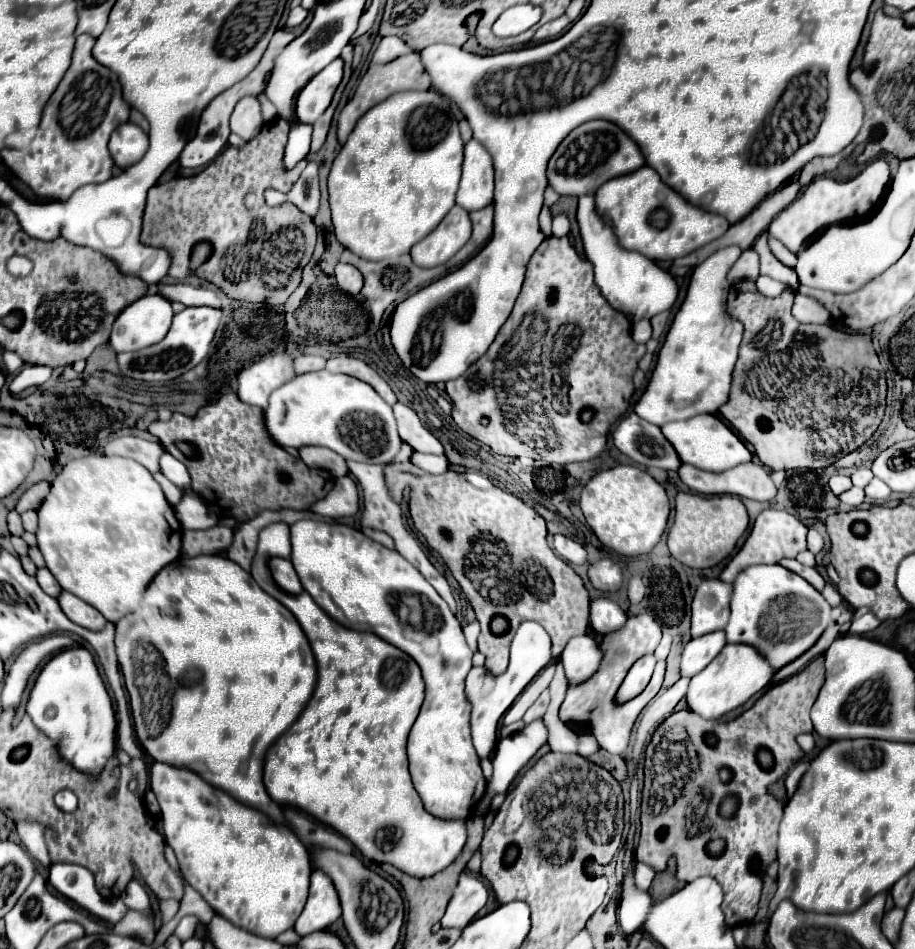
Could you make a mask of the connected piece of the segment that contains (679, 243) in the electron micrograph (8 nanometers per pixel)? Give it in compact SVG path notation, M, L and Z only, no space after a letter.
M646 165L634 173L614 177L614 181L606 181L594 195L594 201L598 215L612 227L622 249L642 253L652 261L674 261L684 257L722 237L730 227L722 215L690 205Z

